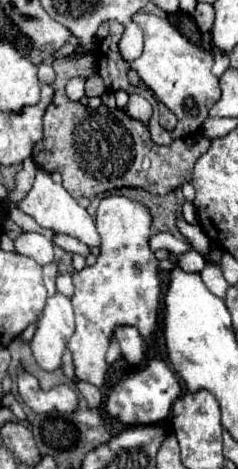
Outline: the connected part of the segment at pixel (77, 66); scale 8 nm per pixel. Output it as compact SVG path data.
M81 56L81 58L57 58L53 62L55 68L55 98L49 104L45 116L43 116L43 140L39 144L35 144L33 148L33 160L35 164L45 170L45 172L59 172L63 176L63 188L73 196L73 198L93 198L97 194L103 194L107 190L113 188L123 188L123 186L131 186L131 188L143 188L149 190L153 194L169 194L175 188L181 188L183 182L189 182L193 176L193 166L197 162L197 158L209 148L209 140L203 148L203 142L199 142L199 146L189 146L185 142L173 142L169 146L157 146L153 144L149 130L143 122L137 122L133 118L129 118L125 112L121 110L111 110L107 106L99 106L97 110L87 110L85 106L81 106L79 102L71 102L65 96L65 84L73 78L73 76L81 76L87 78L91 76L91 56Z

